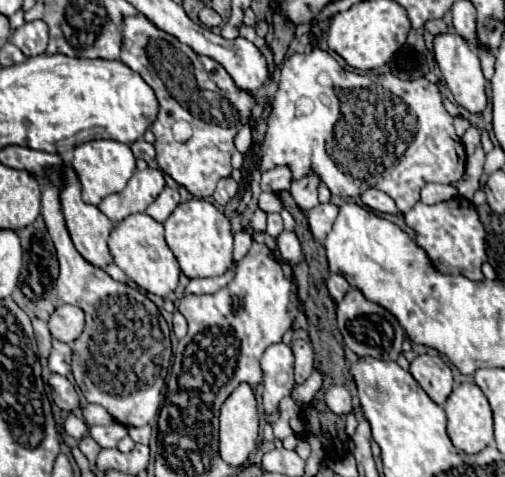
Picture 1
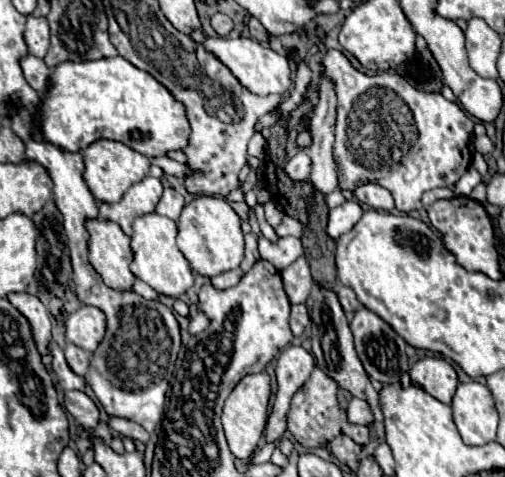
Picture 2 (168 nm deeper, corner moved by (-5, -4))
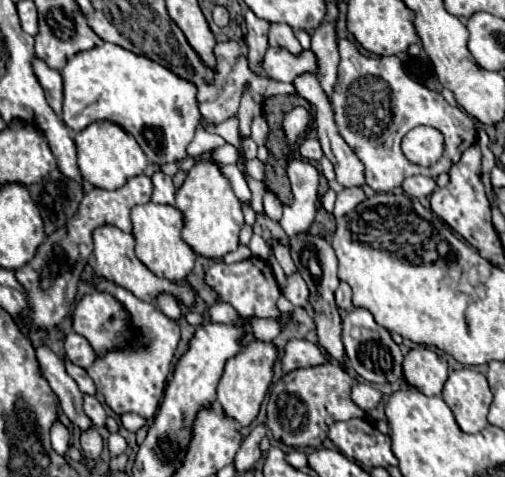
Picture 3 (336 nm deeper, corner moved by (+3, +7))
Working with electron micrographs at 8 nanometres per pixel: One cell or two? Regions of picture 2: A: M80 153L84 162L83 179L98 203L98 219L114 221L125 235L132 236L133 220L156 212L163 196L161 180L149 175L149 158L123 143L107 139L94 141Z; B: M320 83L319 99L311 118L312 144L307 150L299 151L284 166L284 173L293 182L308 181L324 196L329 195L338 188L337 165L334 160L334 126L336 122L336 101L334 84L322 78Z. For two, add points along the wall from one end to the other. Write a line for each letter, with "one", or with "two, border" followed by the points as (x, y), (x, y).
A: two, border (149, 175), (135, 182), (118, 200), (98, 204)
B: two, border (306, 150), (306, 154), (310, 159), (310, 170), (307, 180)

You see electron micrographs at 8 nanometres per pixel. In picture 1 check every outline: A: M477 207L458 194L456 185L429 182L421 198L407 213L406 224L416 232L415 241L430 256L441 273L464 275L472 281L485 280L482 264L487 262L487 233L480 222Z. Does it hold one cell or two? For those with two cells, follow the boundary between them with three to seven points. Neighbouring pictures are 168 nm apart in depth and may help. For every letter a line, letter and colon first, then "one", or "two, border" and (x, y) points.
A: two, border (458, 195), (434, 204), (428, 204), (419, 199)

